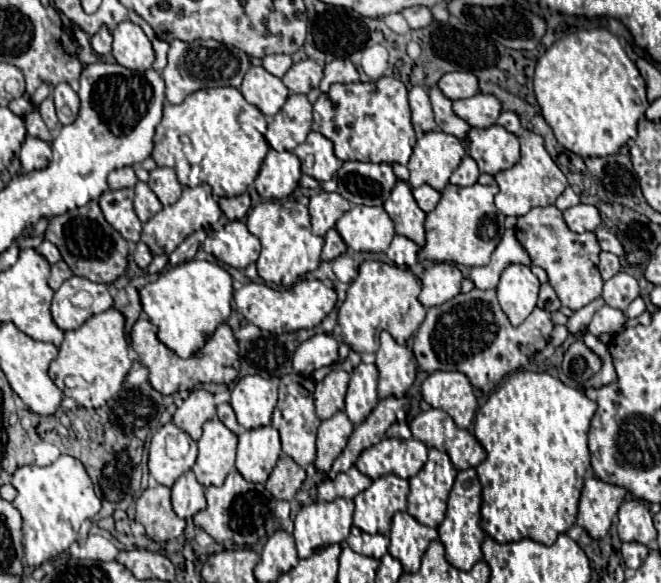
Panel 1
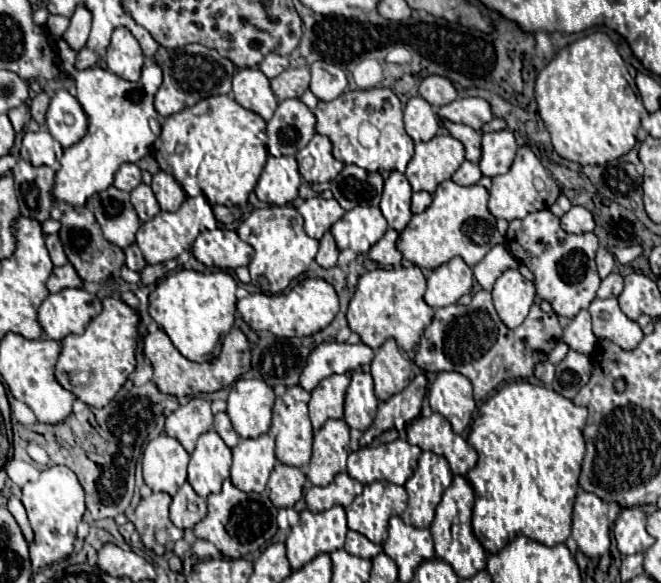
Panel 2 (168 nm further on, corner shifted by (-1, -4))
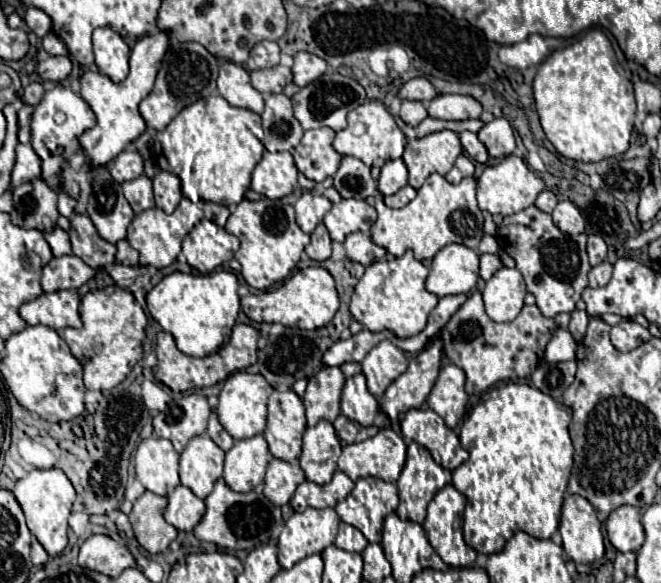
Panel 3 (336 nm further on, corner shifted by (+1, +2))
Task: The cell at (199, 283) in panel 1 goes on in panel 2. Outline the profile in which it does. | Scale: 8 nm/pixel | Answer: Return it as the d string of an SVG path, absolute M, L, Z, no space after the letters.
M175 271L149 293L149 315L169 335L173 345L189 361L209 361L217 353L219 341L235 323L237 281L227 271L197 273Z

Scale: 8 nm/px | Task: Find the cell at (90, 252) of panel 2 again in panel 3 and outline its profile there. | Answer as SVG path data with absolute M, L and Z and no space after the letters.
M73 213L69 237L71 237L71 245L73 245L73 255L77 255L89 267L115 265L117 247L111 245L109 241L105 241L97 233L89 215Z

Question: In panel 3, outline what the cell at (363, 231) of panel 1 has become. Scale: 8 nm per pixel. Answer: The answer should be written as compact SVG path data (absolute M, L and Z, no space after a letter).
M341 199L325 215L323 223L329 229L333 241L345 241L345 237L355 231L367 233L375 223L375 219L377 219L377 211L367 201Z

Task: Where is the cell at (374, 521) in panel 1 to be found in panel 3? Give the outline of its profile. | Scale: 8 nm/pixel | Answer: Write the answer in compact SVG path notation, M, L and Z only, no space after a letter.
M365 477L355 483L355 489L343 499L335 511L343 523L349 523L371 541L381 541L383 519L399 505L399 493L395 483L387 483L379 477Z

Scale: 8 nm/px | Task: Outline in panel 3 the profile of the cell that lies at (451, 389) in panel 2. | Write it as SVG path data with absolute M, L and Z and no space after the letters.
M453 363L439 371L439 377L427 397L427 405L455 429L465 415L469 395L465 393L465 371Z

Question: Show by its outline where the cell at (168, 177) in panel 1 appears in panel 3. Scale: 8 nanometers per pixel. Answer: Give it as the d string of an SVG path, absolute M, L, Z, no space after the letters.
M159 171L153 179L153 191L155 191L155 203L165 213L173 213L173 209L179 205L183 193L181 193L181 179L169 171Z

